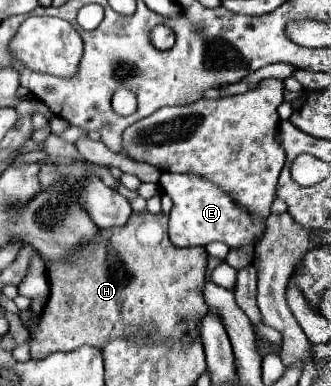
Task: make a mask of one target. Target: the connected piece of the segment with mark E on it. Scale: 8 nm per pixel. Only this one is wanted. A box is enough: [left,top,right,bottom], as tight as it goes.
[159,172,265,248]

